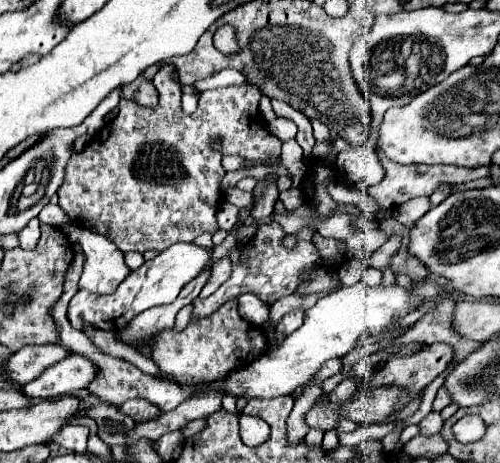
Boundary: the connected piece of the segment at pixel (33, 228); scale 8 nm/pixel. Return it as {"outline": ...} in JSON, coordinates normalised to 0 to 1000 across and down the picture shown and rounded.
{"outline":[[[70,469],[70,473],[62,473],[62,477],[54,482],[54,490],[38,503],[42,533],[46,533],[46,538],[70,533],[70,525],[78,521],[78,508],[82,508],[82,499],[78,499],[78,473]]]}

